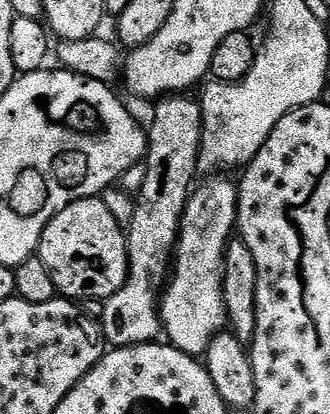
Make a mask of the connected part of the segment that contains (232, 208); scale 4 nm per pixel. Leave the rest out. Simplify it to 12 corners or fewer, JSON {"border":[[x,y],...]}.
{"border":[[237,183],[193,189],[162,291],[162,330],[203,355],[225,329]]}

